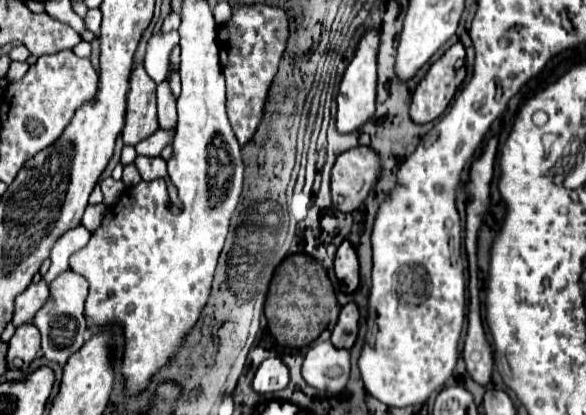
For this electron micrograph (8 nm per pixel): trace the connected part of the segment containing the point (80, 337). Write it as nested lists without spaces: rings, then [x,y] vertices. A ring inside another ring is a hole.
[[[73,270],[61,272],[51,282],[51,296],[45,306],[33,318],[33,324],[41,332],[41,352],[47,360],[65,366],[71,354],[75,354],[87,336],[87,322],[85,322],[85,298],[87,298],[87,282],[83,276],[75,274]]]

